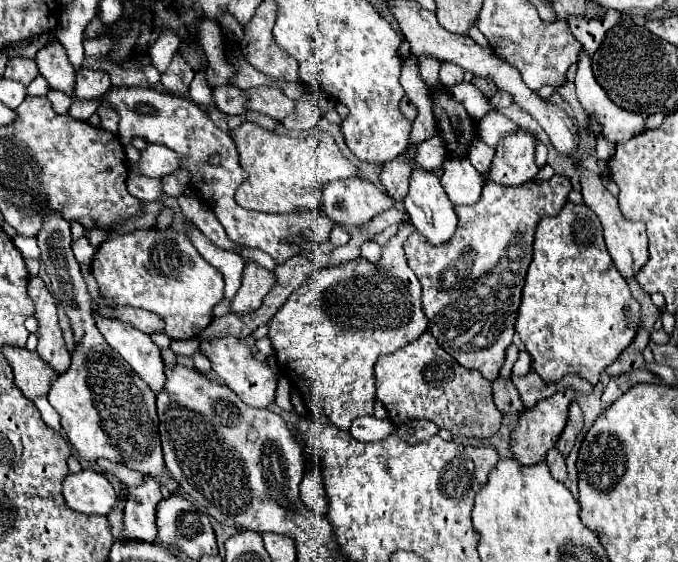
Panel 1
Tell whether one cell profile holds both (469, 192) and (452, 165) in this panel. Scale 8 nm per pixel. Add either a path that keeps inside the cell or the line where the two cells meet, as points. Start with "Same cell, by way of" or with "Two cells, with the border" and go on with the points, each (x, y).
Same cell, by way of (461, 179)

